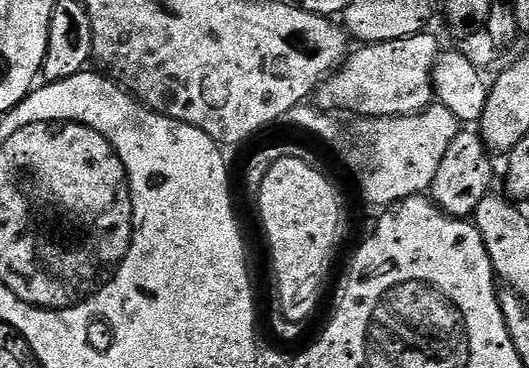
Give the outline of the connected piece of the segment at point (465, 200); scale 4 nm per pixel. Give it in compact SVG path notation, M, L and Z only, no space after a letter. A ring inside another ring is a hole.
M461 129L455 140L445 149L441 165L431 182L429 198L440 211L452 215L455 219L467 219L474 216L477 205L486 195L492 194L491 182L495 179L495 167L491 164L492 152L483 144L483 137L475 129Z

